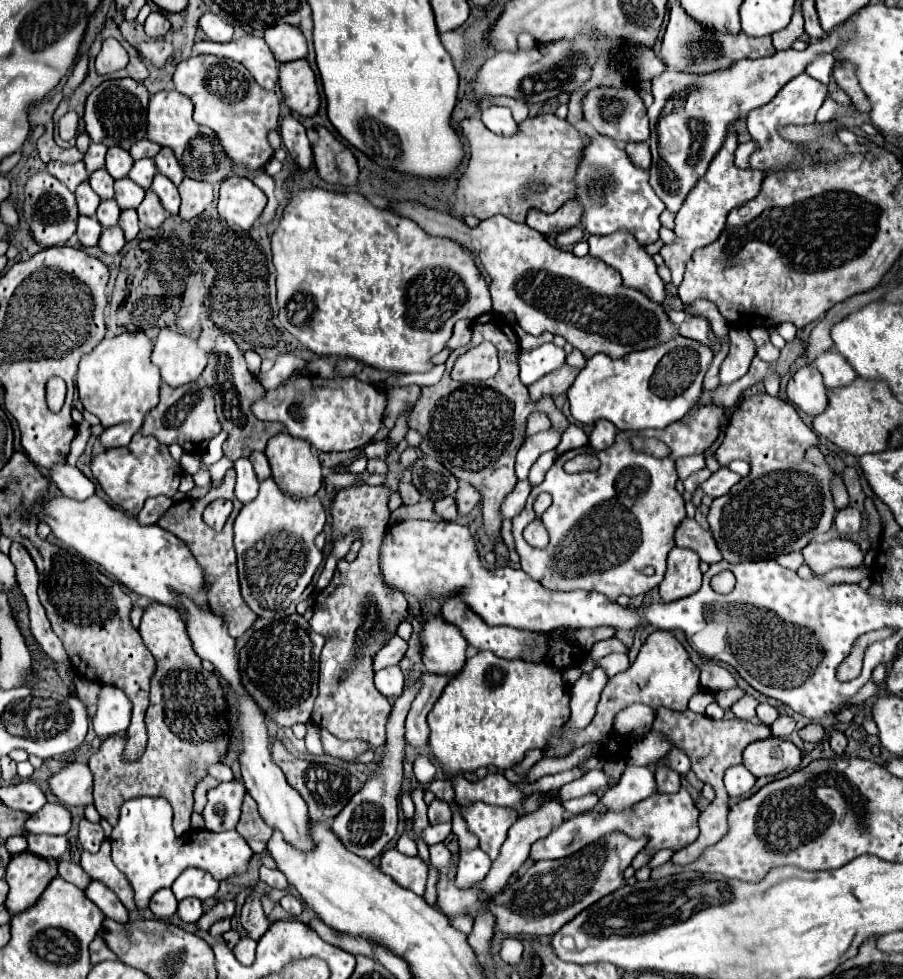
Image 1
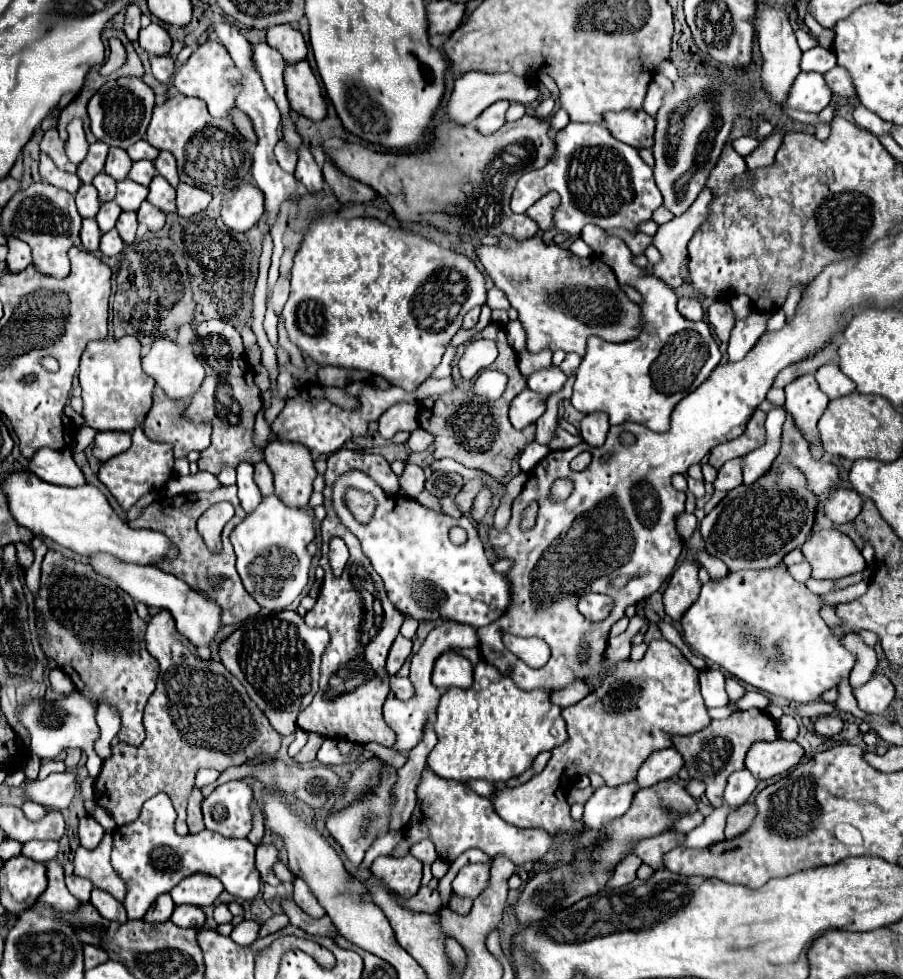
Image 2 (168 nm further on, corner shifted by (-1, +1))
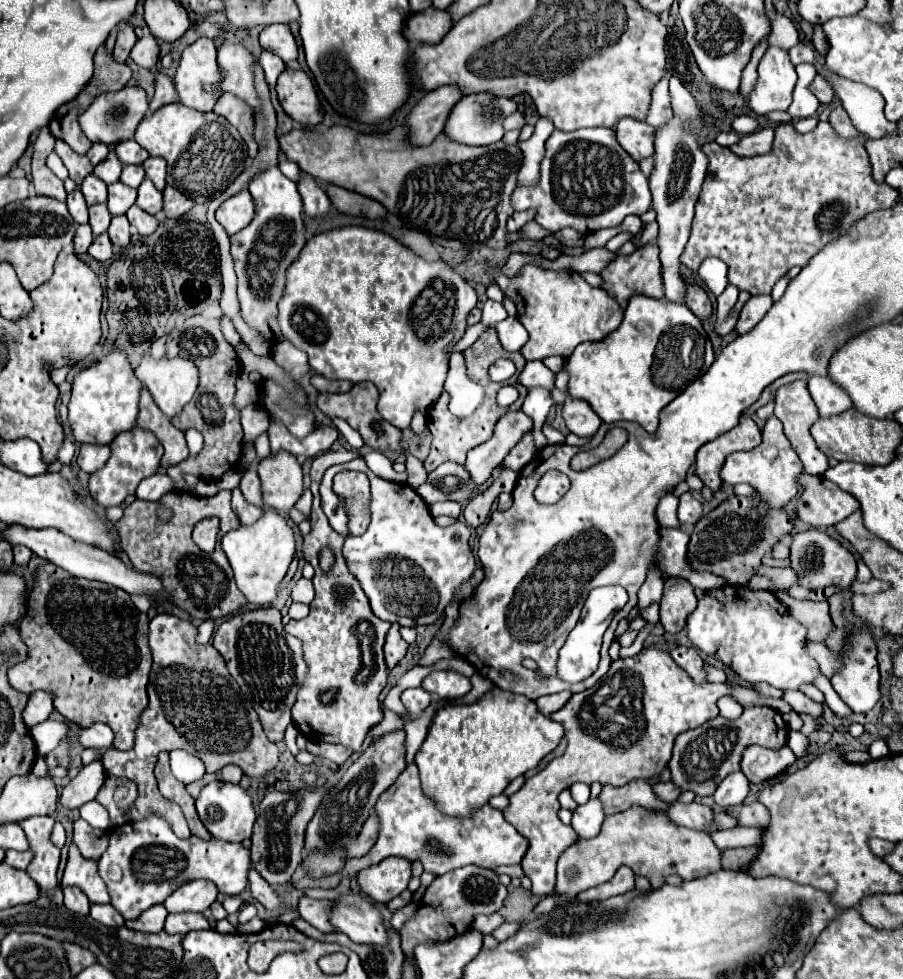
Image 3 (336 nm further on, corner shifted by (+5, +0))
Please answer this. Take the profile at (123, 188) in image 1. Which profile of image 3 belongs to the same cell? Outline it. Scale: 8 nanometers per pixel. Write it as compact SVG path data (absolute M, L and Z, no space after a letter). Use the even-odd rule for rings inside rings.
M114 182L108 186L108 210L112 216L126 214L126 210L136 202L136 190L122 184Z

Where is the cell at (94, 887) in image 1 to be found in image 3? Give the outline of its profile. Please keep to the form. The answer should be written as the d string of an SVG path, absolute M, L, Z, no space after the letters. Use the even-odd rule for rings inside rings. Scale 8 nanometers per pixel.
M92 904L90 906L90 916L94 920L98 920L100 924L108 926L108 928L120 928L120 926L124 926L124 918L110 904Z

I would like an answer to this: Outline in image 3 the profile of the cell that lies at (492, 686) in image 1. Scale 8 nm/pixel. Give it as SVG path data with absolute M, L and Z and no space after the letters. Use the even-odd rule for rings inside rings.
M494 688L480 702L444 706L432 720L428 736L416 752L414 764L420 770L422 790L434 800L436 808L448 816L468 818L492 796L502 794L514 778L536 768L540 760L558 746L562 736L564 728L558 722L552 722L548 716L542 716L530 698L506 692L502 688Z

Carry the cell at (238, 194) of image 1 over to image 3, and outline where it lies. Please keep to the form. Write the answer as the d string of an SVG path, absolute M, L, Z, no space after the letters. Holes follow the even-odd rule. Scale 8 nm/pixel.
M248 190L238 192L236 196L228 198L216 210L216 220L224 226L224 230L232 236L246 228L254 218L254 200Z

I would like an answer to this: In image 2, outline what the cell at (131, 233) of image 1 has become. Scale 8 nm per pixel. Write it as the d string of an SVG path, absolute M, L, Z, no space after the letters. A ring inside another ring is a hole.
M124 211L116 223L116 229L122 237L124 243L132 243L134 241L134 235L136 235L136 227L138 227L138 221L136 221L136 213L134 211Z

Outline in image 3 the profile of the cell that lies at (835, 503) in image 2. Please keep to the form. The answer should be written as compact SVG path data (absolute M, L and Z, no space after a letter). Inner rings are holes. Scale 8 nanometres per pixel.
M802 472L802 476L798 476L798 486L802 492L796 500L796 516L810 526L834 526L860 510L852 494L840 490L822 476Z

